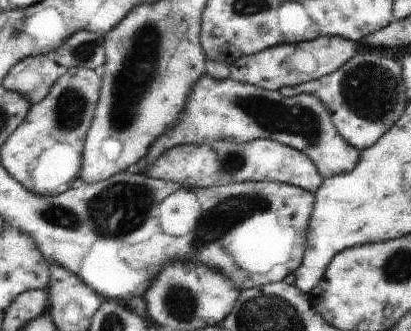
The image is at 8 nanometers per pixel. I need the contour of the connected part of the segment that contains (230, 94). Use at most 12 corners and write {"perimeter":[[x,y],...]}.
{"perimeter":[[215,80],[193,85],[175,126],[149,147],[277,141],[323,178],[359,151],[317,96]]}

